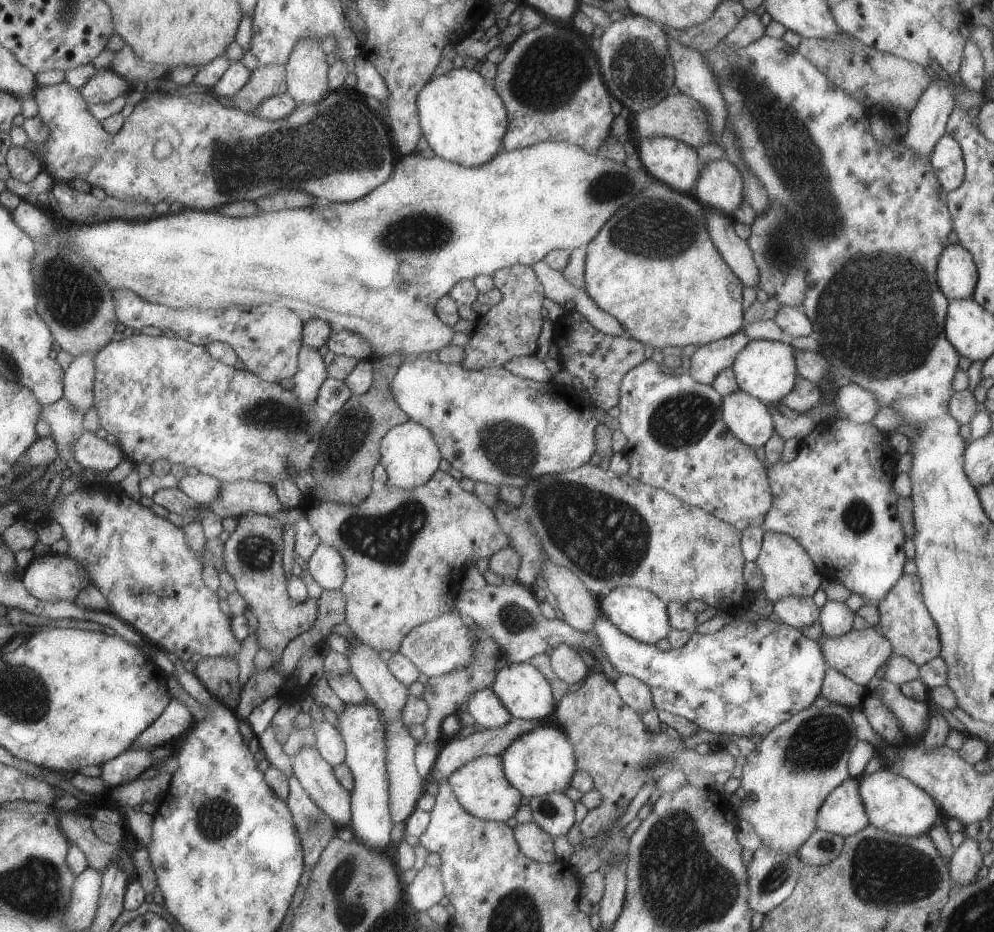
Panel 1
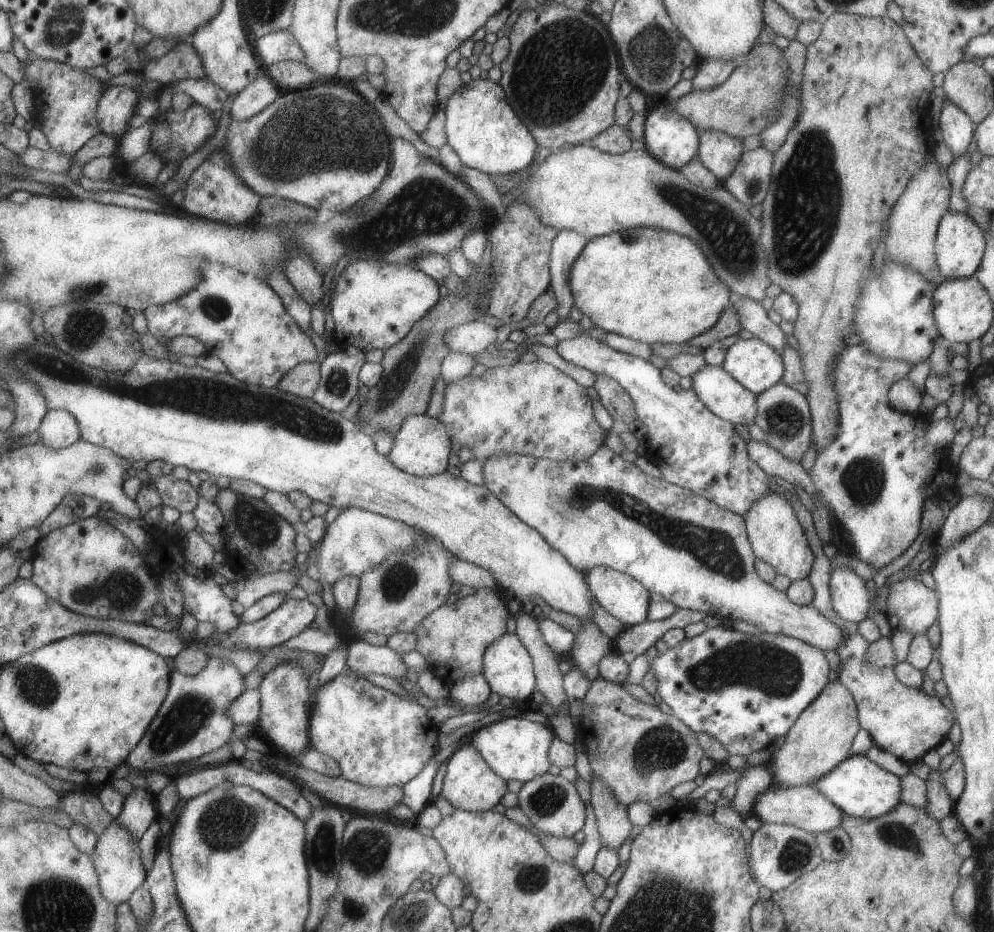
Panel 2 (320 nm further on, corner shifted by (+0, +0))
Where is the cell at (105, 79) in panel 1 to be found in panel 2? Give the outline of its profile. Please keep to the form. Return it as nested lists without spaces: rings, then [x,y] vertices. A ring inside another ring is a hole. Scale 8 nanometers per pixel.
[[[127,85],[108,86],[98,100],[96,110],[96,123],[99,133],[103,133],[109,138],[120,140],[121,136],[128,130],[129,119],[135,114],[136,104],[139,94]]]

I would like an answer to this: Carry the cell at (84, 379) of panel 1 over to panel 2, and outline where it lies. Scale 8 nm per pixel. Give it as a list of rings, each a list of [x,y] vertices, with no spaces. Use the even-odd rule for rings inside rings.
[[[61,409],[47,410],[36,431],[41,444],[54,449],[65,448],[80,438],[77,421]]]

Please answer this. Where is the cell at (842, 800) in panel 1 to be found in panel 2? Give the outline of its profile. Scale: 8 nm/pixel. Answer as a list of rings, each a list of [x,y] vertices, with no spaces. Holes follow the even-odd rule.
[[[773,784],[755,794],[752,802],[752,815],[761,823],[779,823],[796,826],[810,833],[818,833],[839,826],[843,812],[811,785],[777,787]]]

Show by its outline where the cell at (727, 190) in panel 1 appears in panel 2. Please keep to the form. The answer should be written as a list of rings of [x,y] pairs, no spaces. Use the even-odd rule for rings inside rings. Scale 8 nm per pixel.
[[[713,129],[699,132],[698,139],[696,157],[719,183],[723,183],[739,162],[743,150],[742,139]]]

